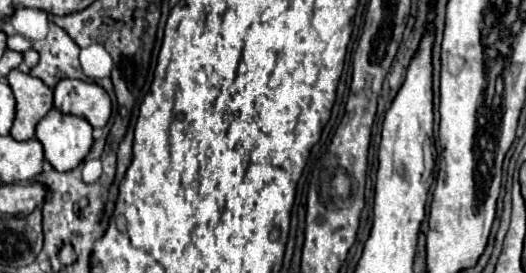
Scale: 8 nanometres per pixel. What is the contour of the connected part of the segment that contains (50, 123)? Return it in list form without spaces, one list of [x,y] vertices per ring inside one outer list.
[[[51,109],[35,129],[37,141],[43,145],[45,159],[57,171],[75,169],[93,145],[93,127],[77,115],[65,115]]]

